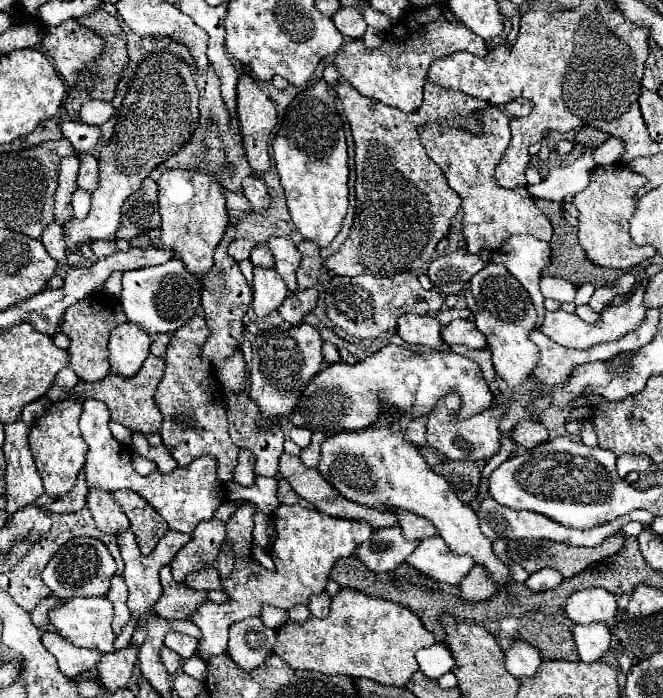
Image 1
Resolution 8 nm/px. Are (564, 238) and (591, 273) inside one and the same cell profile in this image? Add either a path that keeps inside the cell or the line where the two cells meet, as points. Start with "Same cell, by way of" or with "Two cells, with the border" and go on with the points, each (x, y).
Same cell, by way of (574, 256)

